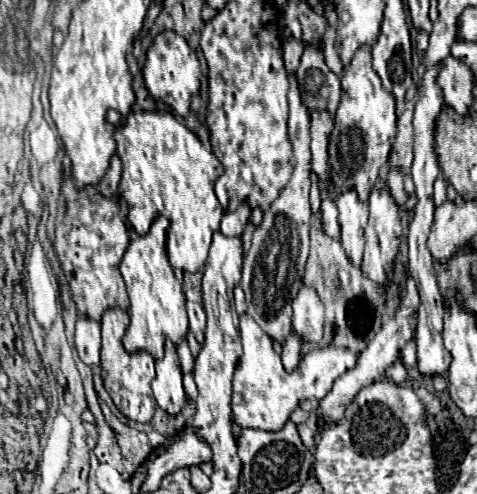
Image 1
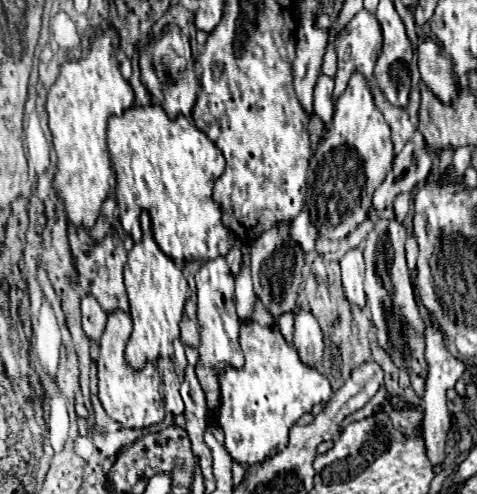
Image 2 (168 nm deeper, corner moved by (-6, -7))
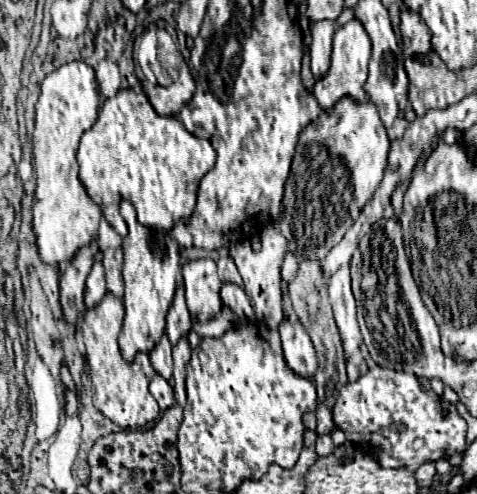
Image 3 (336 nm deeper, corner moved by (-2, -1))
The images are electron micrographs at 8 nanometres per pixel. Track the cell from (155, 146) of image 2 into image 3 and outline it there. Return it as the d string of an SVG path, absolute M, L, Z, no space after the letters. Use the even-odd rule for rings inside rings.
M120 89L114 99L106 99L102 103L96 123L82 135L76 161L80 165L78 177L88 197L100 207L104 219L114 227L114 231L124 237L128 233L128 227L122 215L118 213L120 199L128 199L134 205L138 221L142 225L152 225L154 229L168 231L182 217L190 217L196 205L198 183L204 177L204 173L208 173L208 169L212 169L212 165L216 163L216 151L212 149L208 139L198 139L196 135L188 133L176 117L158 115L144 93Z

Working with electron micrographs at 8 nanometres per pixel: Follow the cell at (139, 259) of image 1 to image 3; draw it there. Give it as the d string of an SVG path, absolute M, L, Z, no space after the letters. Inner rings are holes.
M124 199L120 203L120 213L128 225L128 235L122 239L122 249L124 249L122 277L126 283L122 301L126 307L126 317L118 343L124 361L132 363L136 353L140 351L150 353L154 345L162 339L164 317L168 313L168 305L172 305L172 293L176 291L178 281L183 281L183 277L178 245L174 243L174 239L166 231L160 231L160 251L158 251L158 231L138 223L136 209L130 201Z

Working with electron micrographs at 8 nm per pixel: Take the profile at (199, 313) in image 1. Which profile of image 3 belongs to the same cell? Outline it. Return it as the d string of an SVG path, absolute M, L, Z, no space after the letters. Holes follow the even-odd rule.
M176 289L174 293L174 301L168 309L168 315L166 315L166 337L170 339L172 345L178 343L178 339L188 333L192 329L192 321L190 321L190 311L186 307L186 301L184 301L184 289Z

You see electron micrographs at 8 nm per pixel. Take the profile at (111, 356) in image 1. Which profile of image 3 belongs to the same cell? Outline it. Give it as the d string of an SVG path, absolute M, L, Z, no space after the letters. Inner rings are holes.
M106 293L106 297L98 305L86 309L84 313L84 321L80 329L86 343L88 373L92 381L92 399L94 399L94 407L102 415L112 419L116 425L142 427L154 421L160 413L156 399L148 391L148 383L156 375L156 371L152 369L146 353L138 353L132 363L126 363L122 359L118 349L118 333L122 327L122 319L124 319L124 303L112 293Z

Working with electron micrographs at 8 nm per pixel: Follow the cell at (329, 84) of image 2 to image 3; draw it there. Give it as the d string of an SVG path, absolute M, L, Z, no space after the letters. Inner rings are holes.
M322 19L322 21L312 23L310 29L312 29L312 43L310 43L312 73L314 73L314 77L320 77L320 73L326 73L328 65L330 65L334 21L332 19Z

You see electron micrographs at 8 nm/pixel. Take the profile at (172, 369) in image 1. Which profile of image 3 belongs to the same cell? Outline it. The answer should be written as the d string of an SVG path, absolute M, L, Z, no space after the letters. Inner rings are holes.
M160 375L152 377L152 381L150 381L150 393L158 401L158 405L160 405L162 411L166 411L168 407L172 407L176 403L174 401L174 391L172 391L170 383L164 377L160 377Z

